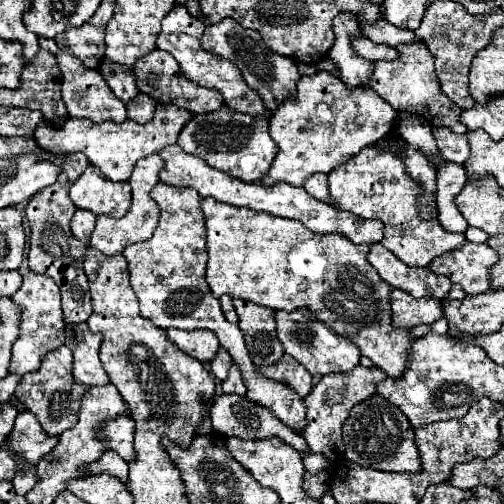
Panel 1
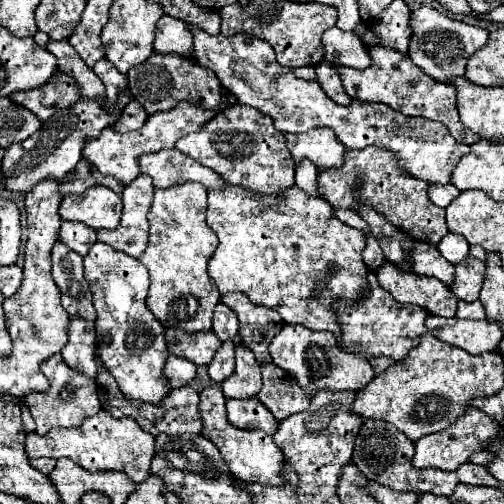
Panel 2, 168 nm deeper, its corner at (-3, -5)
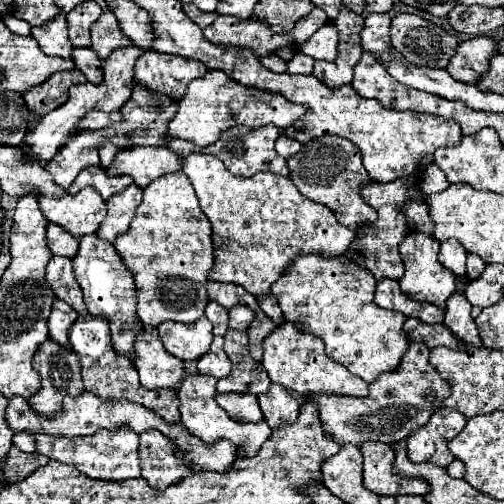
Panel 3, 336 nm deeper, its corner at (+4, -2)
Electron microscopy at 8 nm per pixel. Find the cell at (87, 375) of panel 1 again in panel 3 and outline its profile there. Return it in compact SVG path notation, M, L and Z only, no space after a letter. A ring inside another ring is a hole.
M55 300L53 308L51 308L51 316L47 320L49 324L49 336L53 338L53 342L57 342L59 346L71 350L69 346L69 328L73 326L77 318L77 312L67 306L63 300Z

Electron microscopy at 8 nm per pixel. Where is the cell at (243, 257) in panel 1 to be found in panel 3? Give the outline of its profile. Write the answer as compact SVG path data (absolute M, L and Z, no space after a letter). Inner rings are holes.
M191 154L183 160L183 172L189 176L199 204L213 226L215 262L209 272L213 282L231 282L243 286L255 298L269 296L271 286L285 276L297 256L317 254L323 258L343 256L355 240L355 232L337 222L335 214L305 198L291 178L269 172L251 178L237 178L207 154Z

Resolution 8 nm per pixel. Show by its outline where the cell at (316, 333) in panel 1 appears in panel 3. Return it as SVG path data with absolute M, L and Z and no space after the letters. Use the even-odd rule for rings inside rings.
M283 322L263 340L263 368L267 370L271 382L285 386L297 394L313 396L313 394L349 394L349 396L365 396L367 382L353 376L345 366L337 364L325 354L323 340L311 336L295 322Z

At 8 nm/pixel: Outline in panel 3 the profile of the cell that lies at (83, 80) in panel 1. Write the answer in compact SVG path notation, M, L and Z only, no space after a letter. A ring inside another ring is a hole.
M57 16L57 20L45 24L45 28L33 28L31 36L37 40L39 48L47 56L59 56L59 58L71 58L73 46L67 36L67 22L65 16Z

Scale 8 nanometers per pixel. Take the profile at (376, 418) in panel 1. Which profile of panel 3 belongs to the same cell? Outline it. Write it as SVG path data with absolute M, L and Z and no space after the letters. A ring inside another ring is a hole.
M365 442L363 452L363 484L379 496L399 496L399 494L421 494L425 496L431 486L425 478L405 478L393 472L395 450L385 442Z

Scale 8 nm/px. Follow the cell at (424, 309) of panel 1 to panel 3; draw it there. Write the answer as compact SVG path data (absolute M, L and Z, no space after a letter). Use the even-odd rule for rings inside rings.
M309 254L299 256L293 264L295 266L273 284L273 294L287 320L321 336L325 352L365 382L373 382L377 376L401 364L401 358L409 350L409 334L403 330L407 316L385 310L373 302L377 281L369 270L353 260L345 260L345 256L325 260Z

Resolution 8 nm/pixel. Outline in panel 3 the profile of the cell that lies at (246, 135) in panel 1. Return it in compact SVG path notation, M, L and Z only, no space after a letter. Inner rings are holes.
M273 124L269 126L263 126L263 128L257 128L257 130L249 130L247 126L233 126L229 130L225 130L221 134L221 138L213 144L209 144L207 148L199 148L195 146L193 142L189 140L181 140L181 138L173 138L169 142L169 148L179 154L181 158L187 158L189 154L195 154L195 152L203 152L203 154L211 154L211 156L217 156L221 158L221 162L225 164L225 168L233 174L233 176L253 176L257 172L271 172L271 174L277 174L277 176L289 176L289 168L287 168L287 160L281 158L277 152L275 152L275 140L281 136L279 128L275 128Z

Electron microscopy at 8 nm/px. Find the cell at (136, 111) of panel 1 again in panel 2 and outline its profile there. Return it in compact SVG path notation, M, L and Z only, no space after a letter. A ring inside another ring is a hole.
M134 99L124 107L124 111L122 111L122 115L120 115L120 119L112 125L112 129L114 131L132 131L132 129L140 129L142 125L144 125L144 121L146 121L146 111L140 107L140 103L136 103Z

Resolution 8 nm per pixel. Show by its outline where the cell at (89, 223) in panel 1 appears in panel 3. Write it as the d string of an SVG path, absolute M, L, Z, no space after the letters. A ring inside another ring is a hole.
M59 224L47 226L47 244L53 254L67 256L67 258L73 258L79 248L79 240L73 234L69 234L65 228L61 228Z

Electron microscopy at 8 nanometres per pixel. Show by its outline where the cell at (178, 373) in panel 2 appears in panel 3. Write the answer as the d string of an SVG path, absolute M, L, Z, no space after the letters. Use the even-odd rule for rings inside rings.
M155 328L141 332L135 344L135 352L137 352L135 368L139 372L143 388L159 390L177 388L181 384L185 376L185 362L165 352Z

